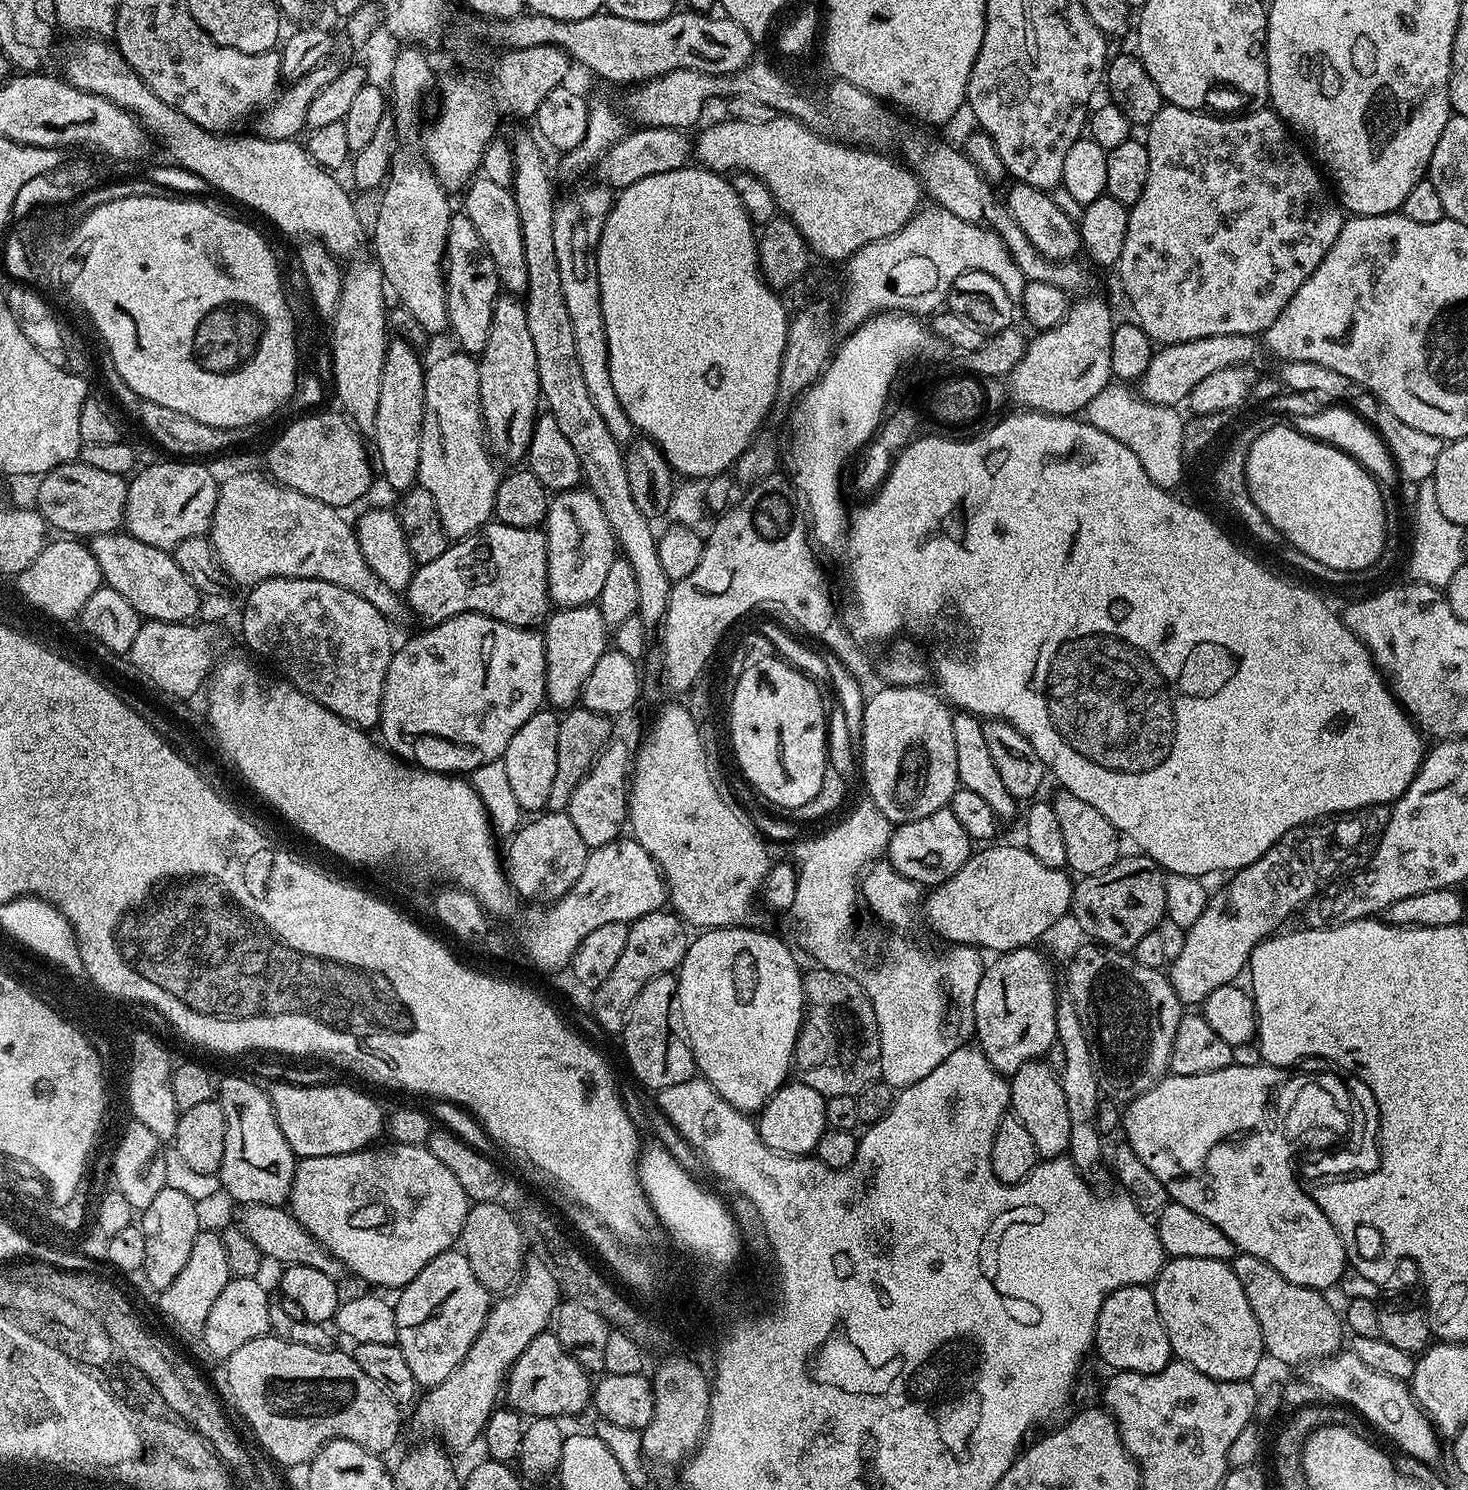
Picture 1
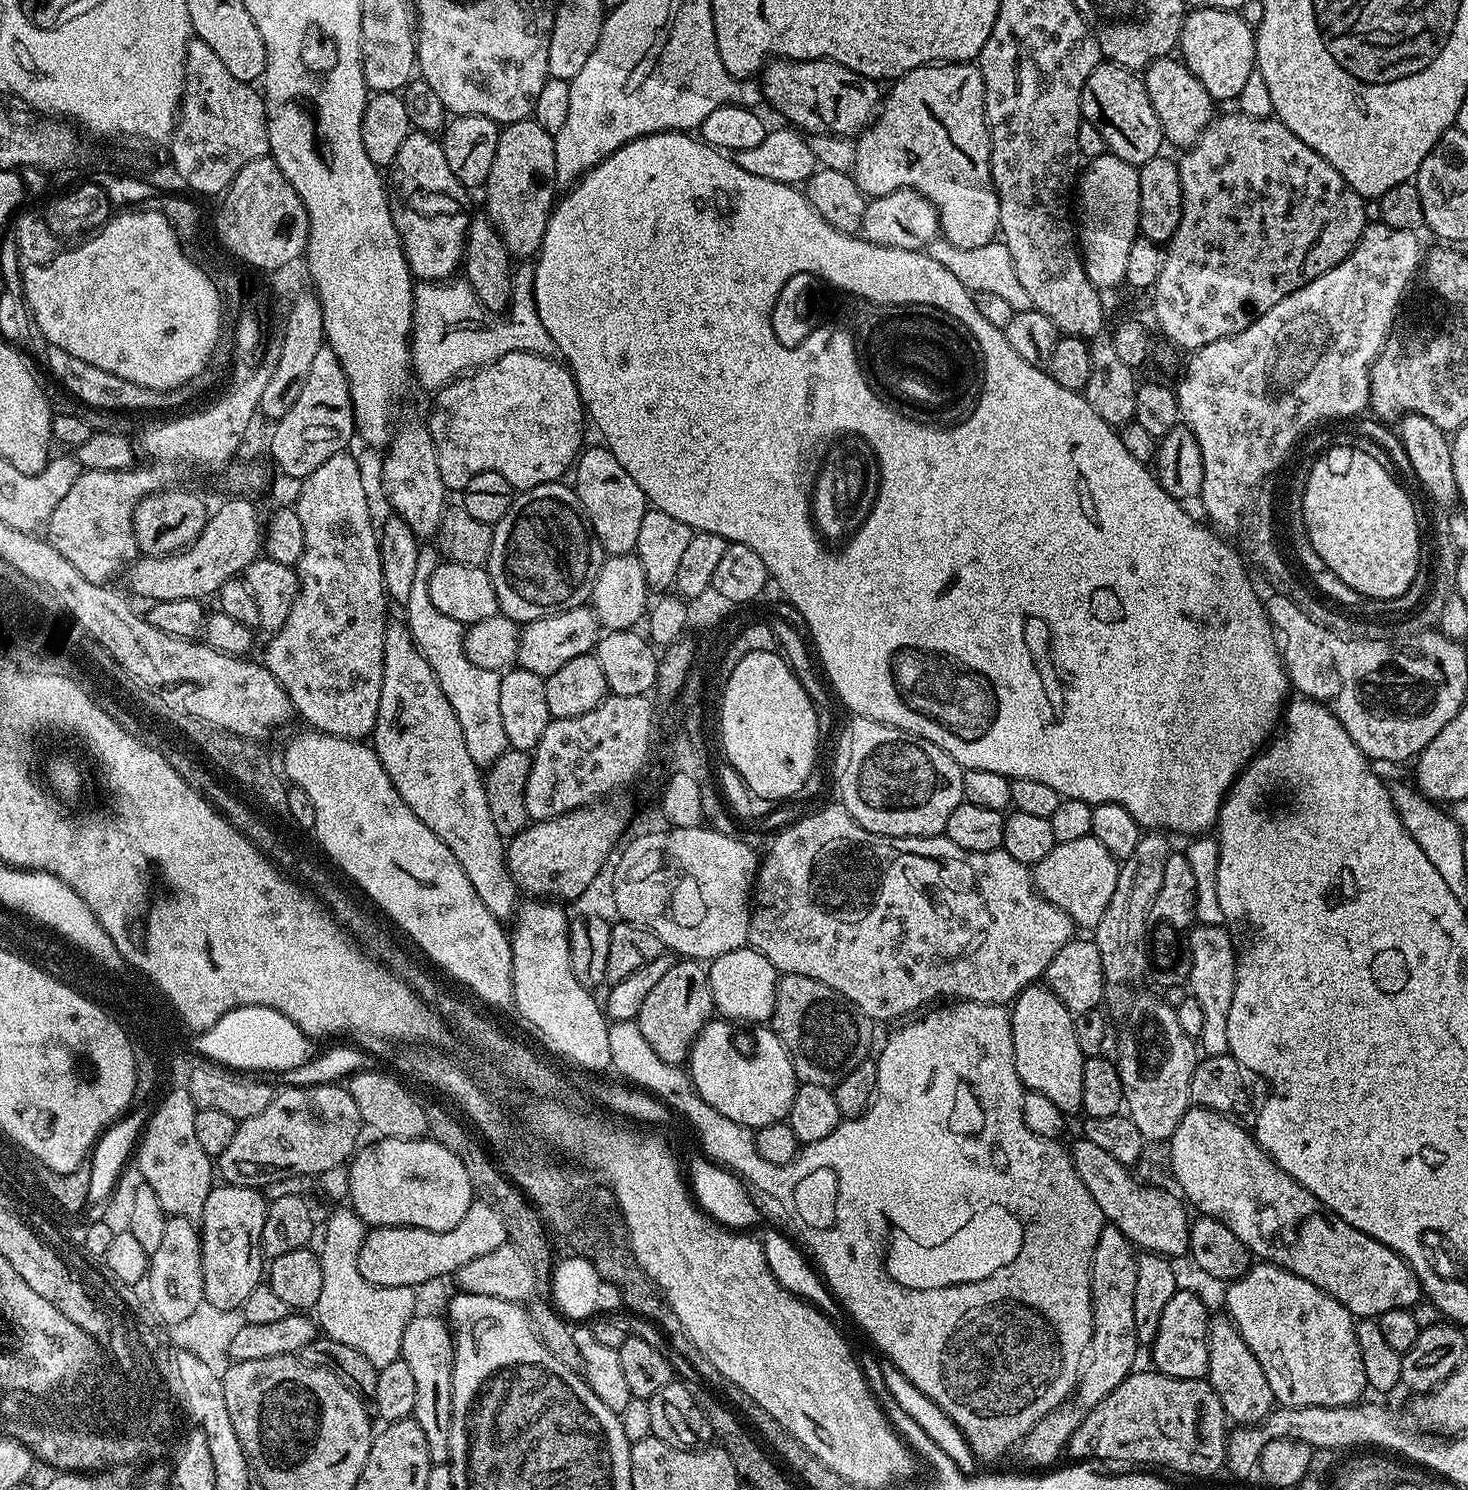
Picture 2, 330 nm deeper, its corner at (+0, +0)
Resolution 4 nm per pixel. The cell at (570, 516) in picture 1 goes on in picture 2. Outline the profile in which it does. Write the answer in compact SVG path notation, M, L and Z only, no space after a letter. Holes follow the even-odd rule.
M607 446L600 448L585 447L575 465L576 484L574 491L586 523L592 530L596 541L604 547L608 556L621 556L632 552L638 542L638 529L642 526L644 513L650 505L644 498L644 491L622 470L622 462L614 458Z

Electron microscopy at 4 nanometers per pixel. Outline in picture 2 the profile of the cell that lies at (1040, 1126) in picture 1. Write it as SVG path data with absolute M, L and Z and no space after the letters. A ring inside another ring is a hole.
M1037 982L1018 993L1010 1005L1016 1079L1025 1089L1046 1094L1066 1114L1082 1109L1082 1066L1086 1057L1074 1034L1074 1013L1043 983Z

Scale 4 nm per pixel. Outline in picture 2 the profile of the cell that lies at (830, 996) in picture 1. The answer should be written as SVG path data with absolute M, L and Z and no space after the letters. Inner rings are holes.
M783 974L776 982L776 1005L770 1021L772 1031L778 1034L782 1046L786 1046L794 1074L800 1084L813 1084L835 1089L837 1082L846 1078L854 1066L869 1059L872 1048L874 1021L866 1013L853 1006L842 994L830 990L826 982L806 978L806 974Z

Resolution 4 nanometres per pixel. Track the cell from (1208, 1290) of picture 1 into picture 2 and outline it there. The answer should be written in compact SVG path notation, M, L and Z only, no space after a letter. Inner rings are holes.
M1221 1314L1217 1320L1215 1317L1208 1325L1208 1375L1206 1379L1218 1394L1224 1412L1233 1425L1263 1425L1264 1419L1272 1413L1276 1404L1274 1390L1270 1390L1270 1382L1266 1382L1266 1370L1262 1370L1262 1362L1254 1358L1254 1350L1246 1346L1246 1338L1242 1338L1236 1325L1224 1314Z

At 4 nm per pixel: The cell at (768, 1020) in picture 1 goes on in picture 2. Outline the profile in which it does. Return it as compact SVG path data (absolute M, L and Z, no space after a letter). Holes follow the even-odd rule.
M750 946L730 950L707 965L710 978L710 994L715 1011L729 1022L736 1020L771 1021L776 1005L776 982L778 973L761 952L755 952Z

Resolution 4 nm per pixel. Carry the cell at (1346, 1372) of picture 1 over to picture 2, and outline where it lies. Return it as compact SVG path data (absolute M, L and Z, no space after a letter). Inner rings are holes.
M1267 1262L1253 1263L1227 1288L1228 1293L1224 1296L1227 1315L1242 1338L1246 1338L1246 1346L1254 1350L1254 1358L1262 1362L1262 1370L1266 1370L1266 1382L1270 1382L1270 1390L1274 1390L1277 1405L1285 1408L1346 1407L1356 1404L1363 1397L1360 1395L1368 1388L1366 1370L1362 1370L1362 1354L1358 1354L1356 1320L1348 1313L1346 1306L1330 1298L1328 1292L1306 1282L1306 1278L1298 1278L1298 1274Z

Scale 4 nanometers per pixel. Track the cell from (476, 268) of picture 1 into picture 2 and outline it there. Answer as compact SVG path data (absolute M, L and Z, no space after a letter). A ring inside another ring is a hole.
M409 132L390 166L391 172L392 177L386 180L388 205L413 277L424 282L444 282L455 277L464 258L470 192L454 178L439 139L430 132Z

